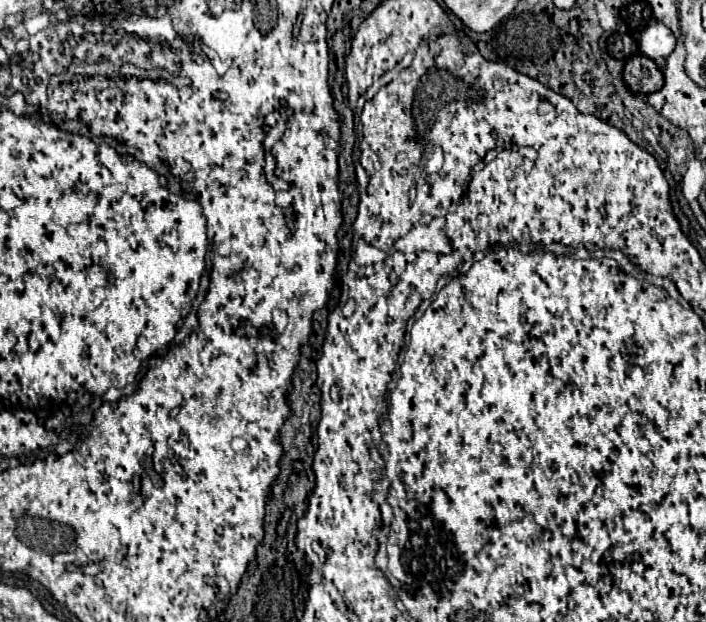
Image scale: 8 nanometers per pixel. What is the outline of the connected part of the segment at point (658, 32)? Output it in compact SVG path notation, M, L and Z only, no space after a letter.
M656 19L650 21L650 25L644 29L640 37L640 51L654 61L666 59L674 51L674 47L676 47L676 37L664 23L658 23Z

